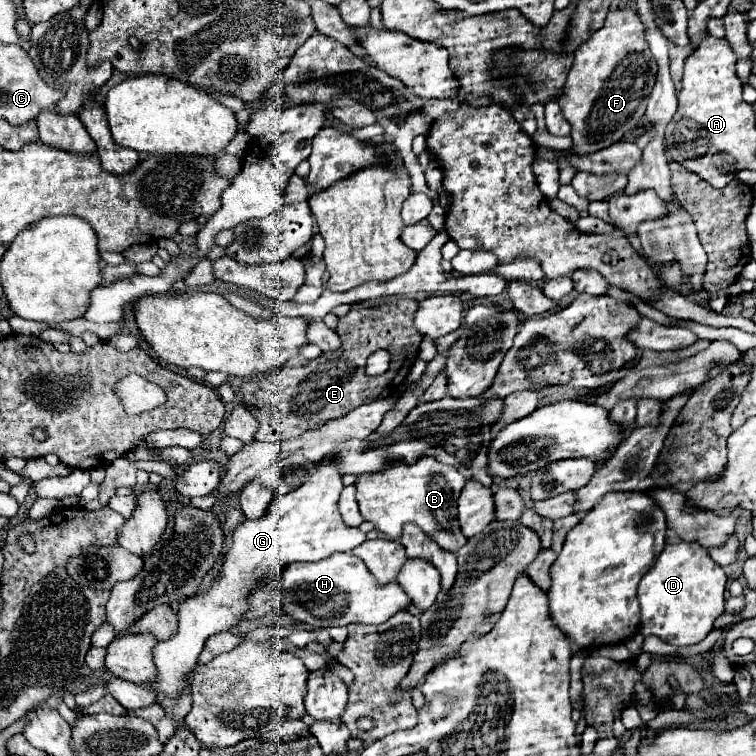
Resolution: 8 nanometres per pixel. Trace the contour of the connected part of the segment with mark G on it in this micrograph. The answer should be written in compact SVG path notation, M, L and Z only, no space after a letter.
M322 461L316 463L314 467L314 475L300 485L298 489L294 489L292 493L286 493L282 497L276 497L270 507L266 509L266 513L260 519L246 519L242 521L234 531L232 531L232 545L230 549L224 553L222 559L222 567L218 571L218 579L200 595L188 597L178 605L178 629L176 633L166 639L166 641L158 641L154 645L154 663L156 663L156 679L152 683L146 683L156 699L158 695L166 695L170 699L178 699L182 695L182 691L186 689L190 675L194 673L194 667L198 665L198 655L202 653L202 647L206 643L206 639L210 635L222 633L222 631L230 631L232 627L236 627L240 623L240 619L244 617L244 613L250 609L248 597L266 581L278 581L278 575L282 575L282 571L290 565L290 563L312 563L312 561L322 561L326 557L330 557L336 551L348 553L354 547L358 547L360 543L366 541L366 533L362 533L360 529L352 529L346 527L342 523L342 517L338 513L338 497L344 489L342 485L342 475L338 473L340 465L336 461Z

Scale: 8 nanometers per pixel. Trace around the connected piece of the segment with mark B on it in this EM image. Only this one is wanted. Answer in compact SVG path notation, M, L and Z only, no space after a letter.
M430 456L420 457L414 465L404 461L390 461L382 471L364 473L364 479L356 479L356 499L364 521L376 525L376 529L390 539L400 539L400 531L406 523L416 523L446 551L458 553L468 541L456 519L456 501L466 483L466 477L458 469L438 463Z

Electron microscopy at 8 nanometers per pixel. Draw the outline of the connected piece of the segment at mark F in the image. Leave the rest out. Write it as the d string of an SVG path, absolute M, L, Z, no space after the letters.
M626 7L610 11L604 27L576 51L564 93L558 99L566 121L572 125L572 147L564 155L592 155L594 151L602 151L618 143L644 117L658 71L644 37L638 13Z

